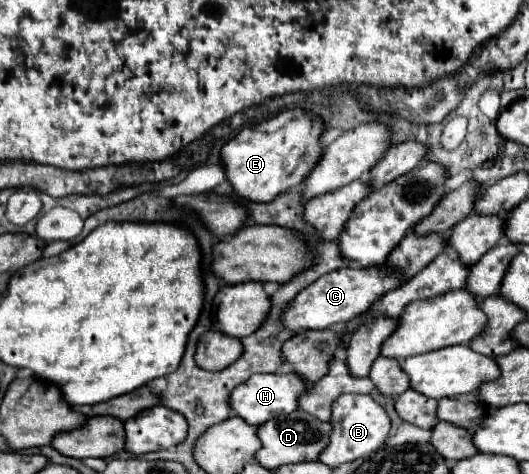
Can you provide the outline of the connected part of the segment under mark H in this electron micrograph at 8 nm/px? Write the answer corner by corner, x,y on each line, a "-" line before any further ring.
288,372
288,374
256,374
232,390
228,404
230,404
232,412
236,416
240,416
244,422
248,422
252,426
260,426
260,424
264,424
276,416
294,412
296,404
298,404
298,396
304,394
306,390
308,390
308,384
300,382
300,378
294,372

